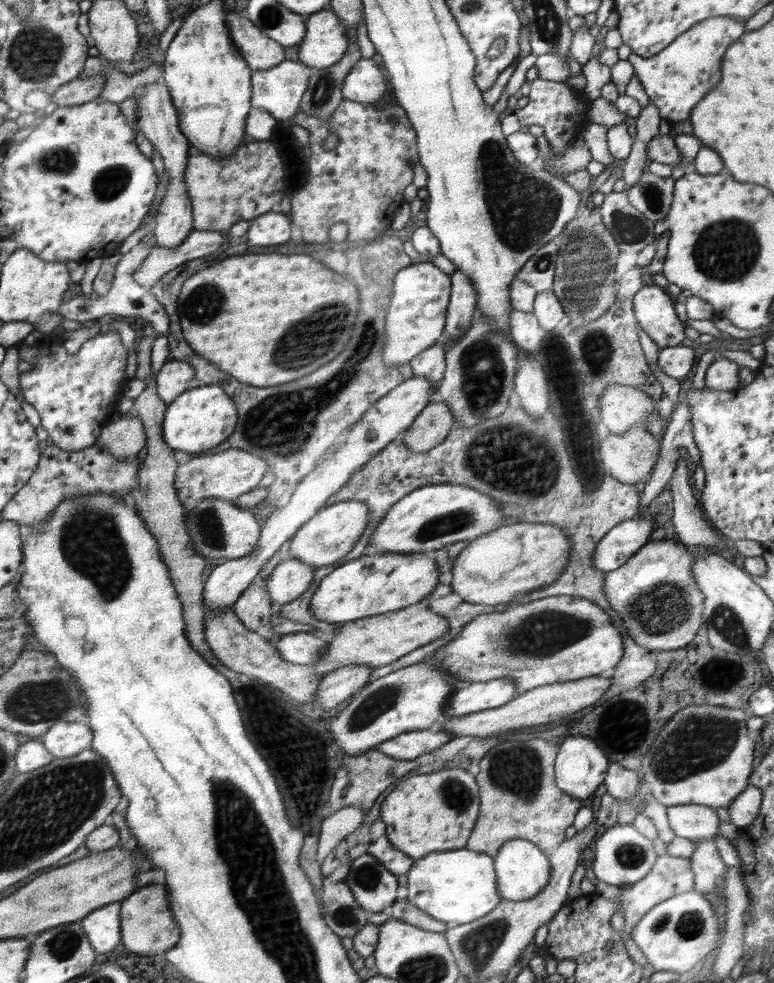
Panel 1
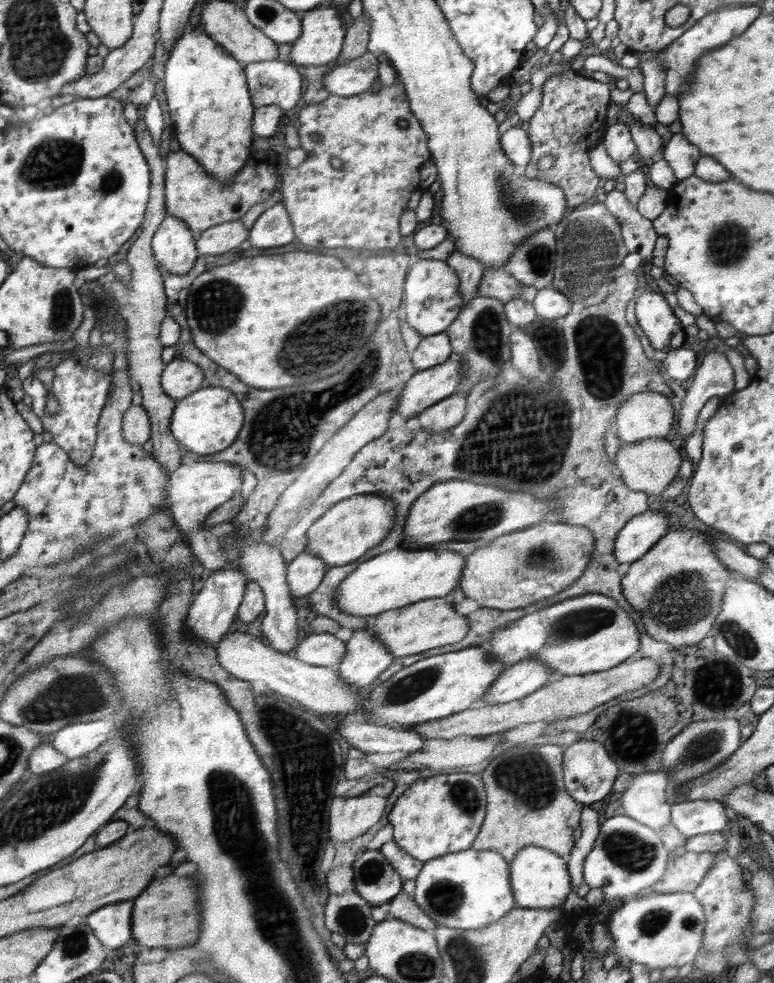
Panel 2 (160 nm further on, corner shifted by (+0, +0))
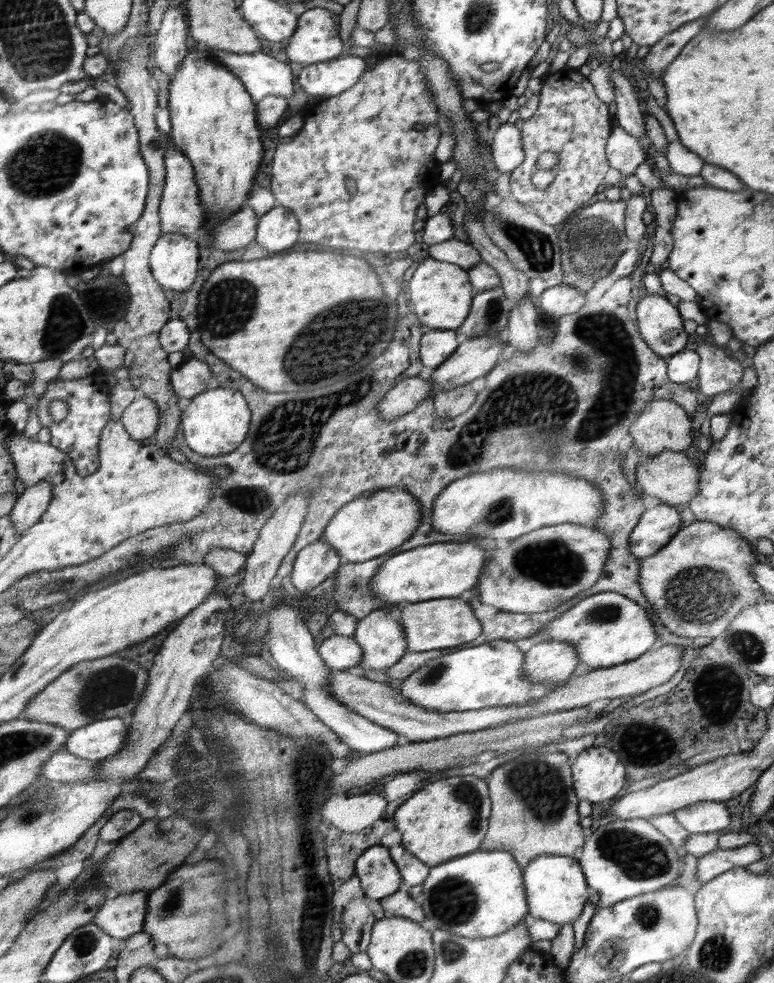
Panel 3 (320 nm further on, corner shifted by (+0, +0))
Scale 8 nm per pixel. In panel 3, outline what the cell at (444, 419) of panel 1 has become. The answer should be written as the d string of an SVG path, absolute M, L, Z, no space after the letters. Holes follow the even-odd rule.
M471 384L456 386L448 392L438 392L433 396L435 414L439 417L455 417L466 412L475 402L476 395Z

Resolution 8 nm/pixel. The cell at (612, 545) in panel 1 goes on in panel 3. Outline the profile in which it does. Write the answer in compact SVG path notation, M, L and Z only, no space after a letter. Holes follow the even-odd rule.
M662 503L646 509L634 531L630 533L630 552L639 559L656 554L682 529L680 507Z

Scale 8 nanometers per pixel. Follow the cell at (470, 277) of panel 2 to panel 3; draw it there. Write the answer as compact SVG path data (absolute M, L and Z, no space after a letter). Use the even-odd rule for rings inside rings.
M453 238L430 245L428 254L431 258L456 264L470 274L474 268L474 264L480 264L482 262L481 255L470 243Z

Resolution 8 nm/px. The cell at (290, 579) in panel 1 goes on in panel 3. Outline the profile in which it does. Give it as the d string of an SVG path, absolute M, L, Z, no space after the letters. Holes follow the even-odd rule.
M326 541L309 544L293 564L292 584L305 596L316 593L315 588L339 569L340 557Z

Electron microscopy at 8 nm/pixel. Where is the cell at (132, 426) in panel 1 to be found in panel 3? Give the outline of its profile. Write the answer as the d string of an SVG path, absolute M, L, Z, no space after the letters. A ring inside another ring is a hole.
M138 394L120 417L126 432L139 442L145 438L154 437L159 425L158 405L148 398Z

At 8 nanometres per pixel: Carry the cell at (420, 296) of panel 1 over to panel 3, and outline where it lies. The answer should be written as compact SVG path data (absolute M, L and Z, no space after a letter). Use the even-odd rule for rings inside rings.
M430 256L419 263L408 282L411 311L416 314L421 325L430 329L450 331L458 329L465 323L472 311L475 290L472 286L471 274L456 264L440 261Z

